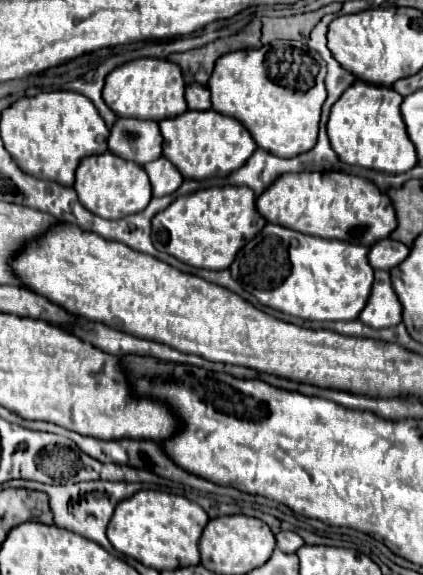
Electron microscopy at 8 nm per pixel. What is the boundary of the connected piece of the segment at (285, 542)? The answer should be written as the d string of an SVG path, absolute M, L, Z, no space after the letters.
M279 532L277 536L277 548L281 550L281 552L287 552L287 554L293 554L293 552L297 552L305 542L303 542L303 538L297 534L297 532Z

